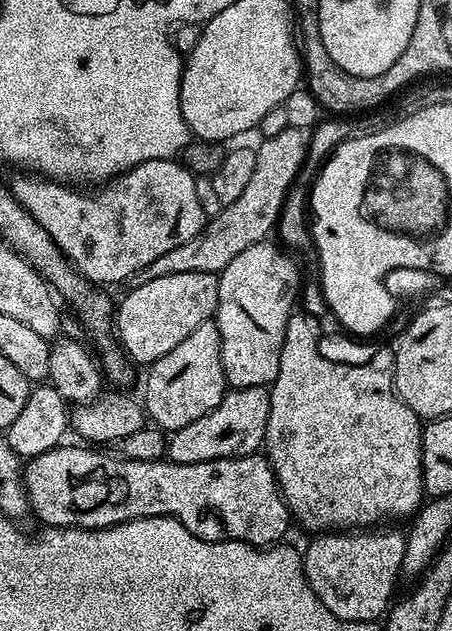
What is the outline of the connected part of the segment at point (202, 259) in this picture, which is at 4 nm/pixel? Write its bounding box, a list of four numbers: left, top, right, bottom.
[130,127,308,288]

